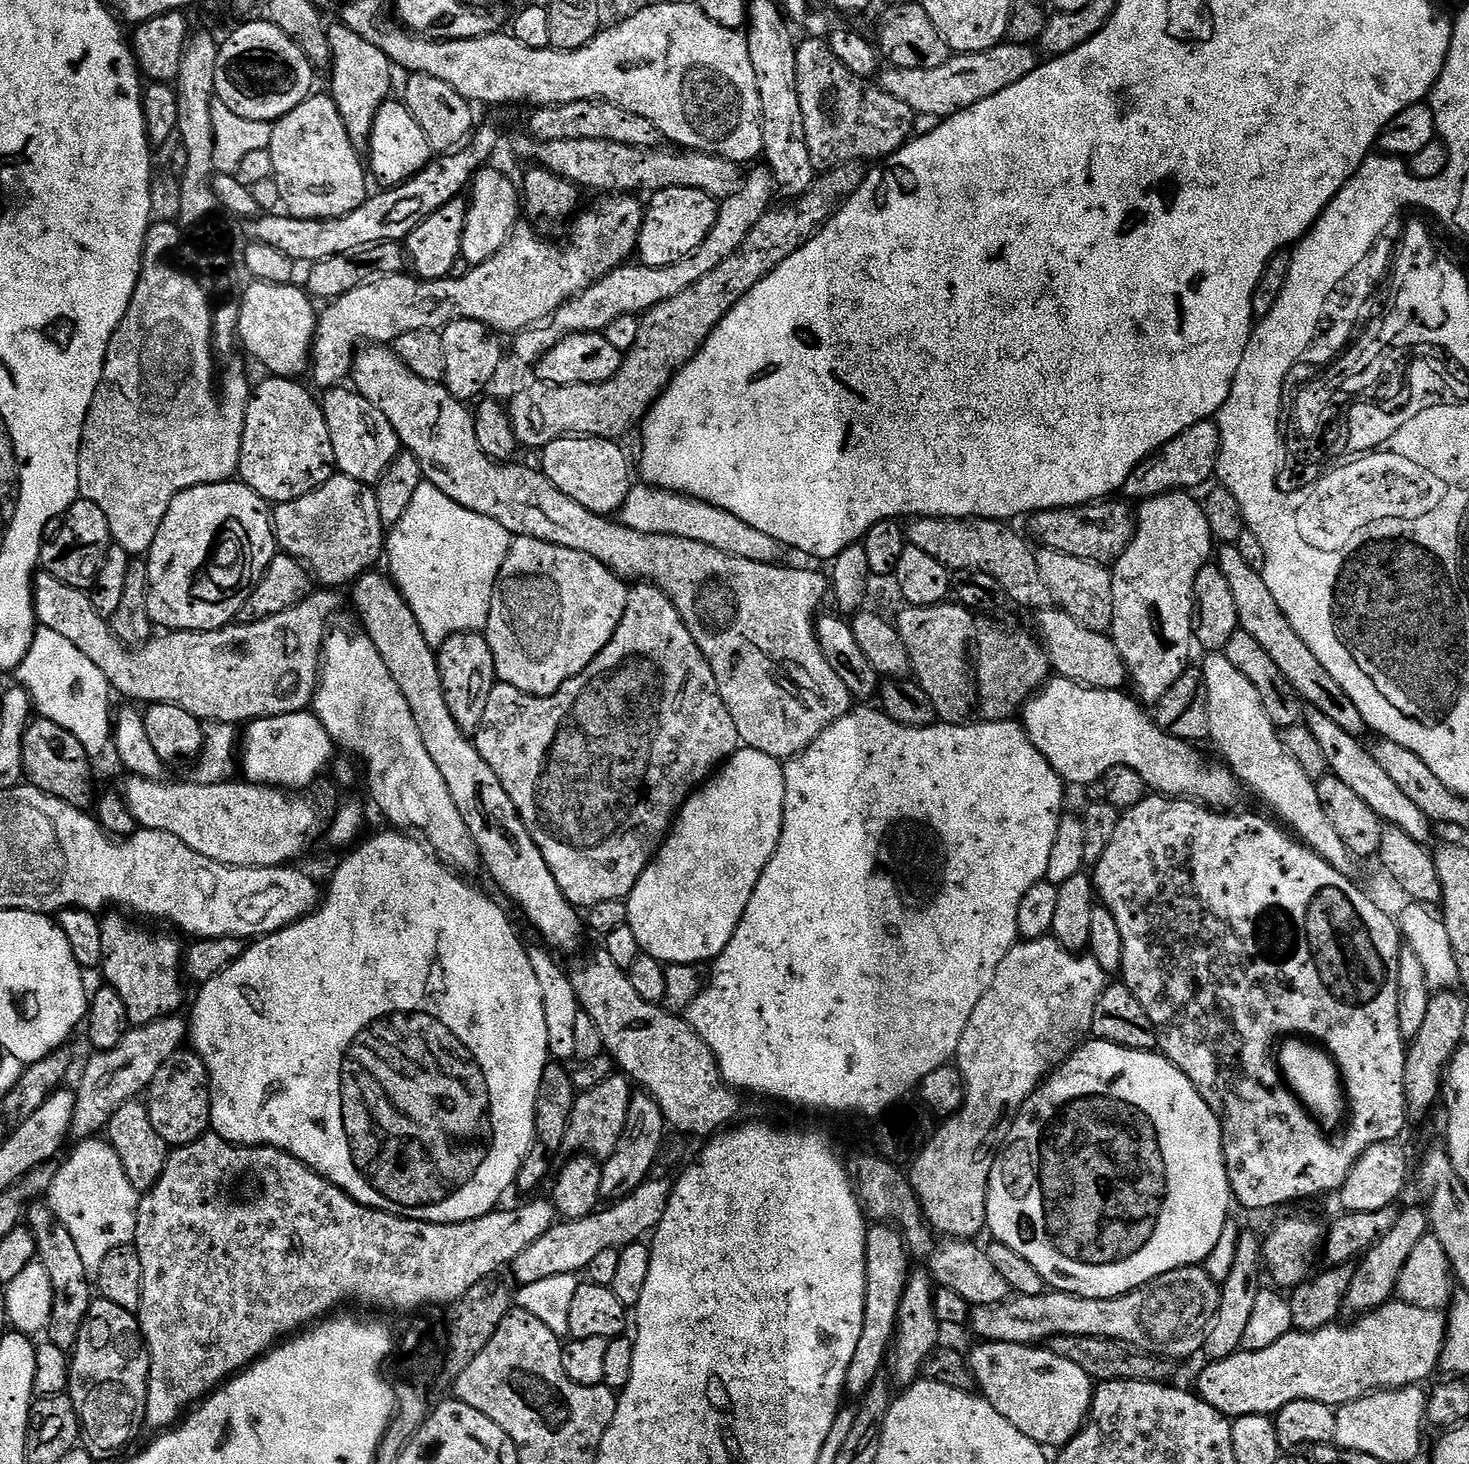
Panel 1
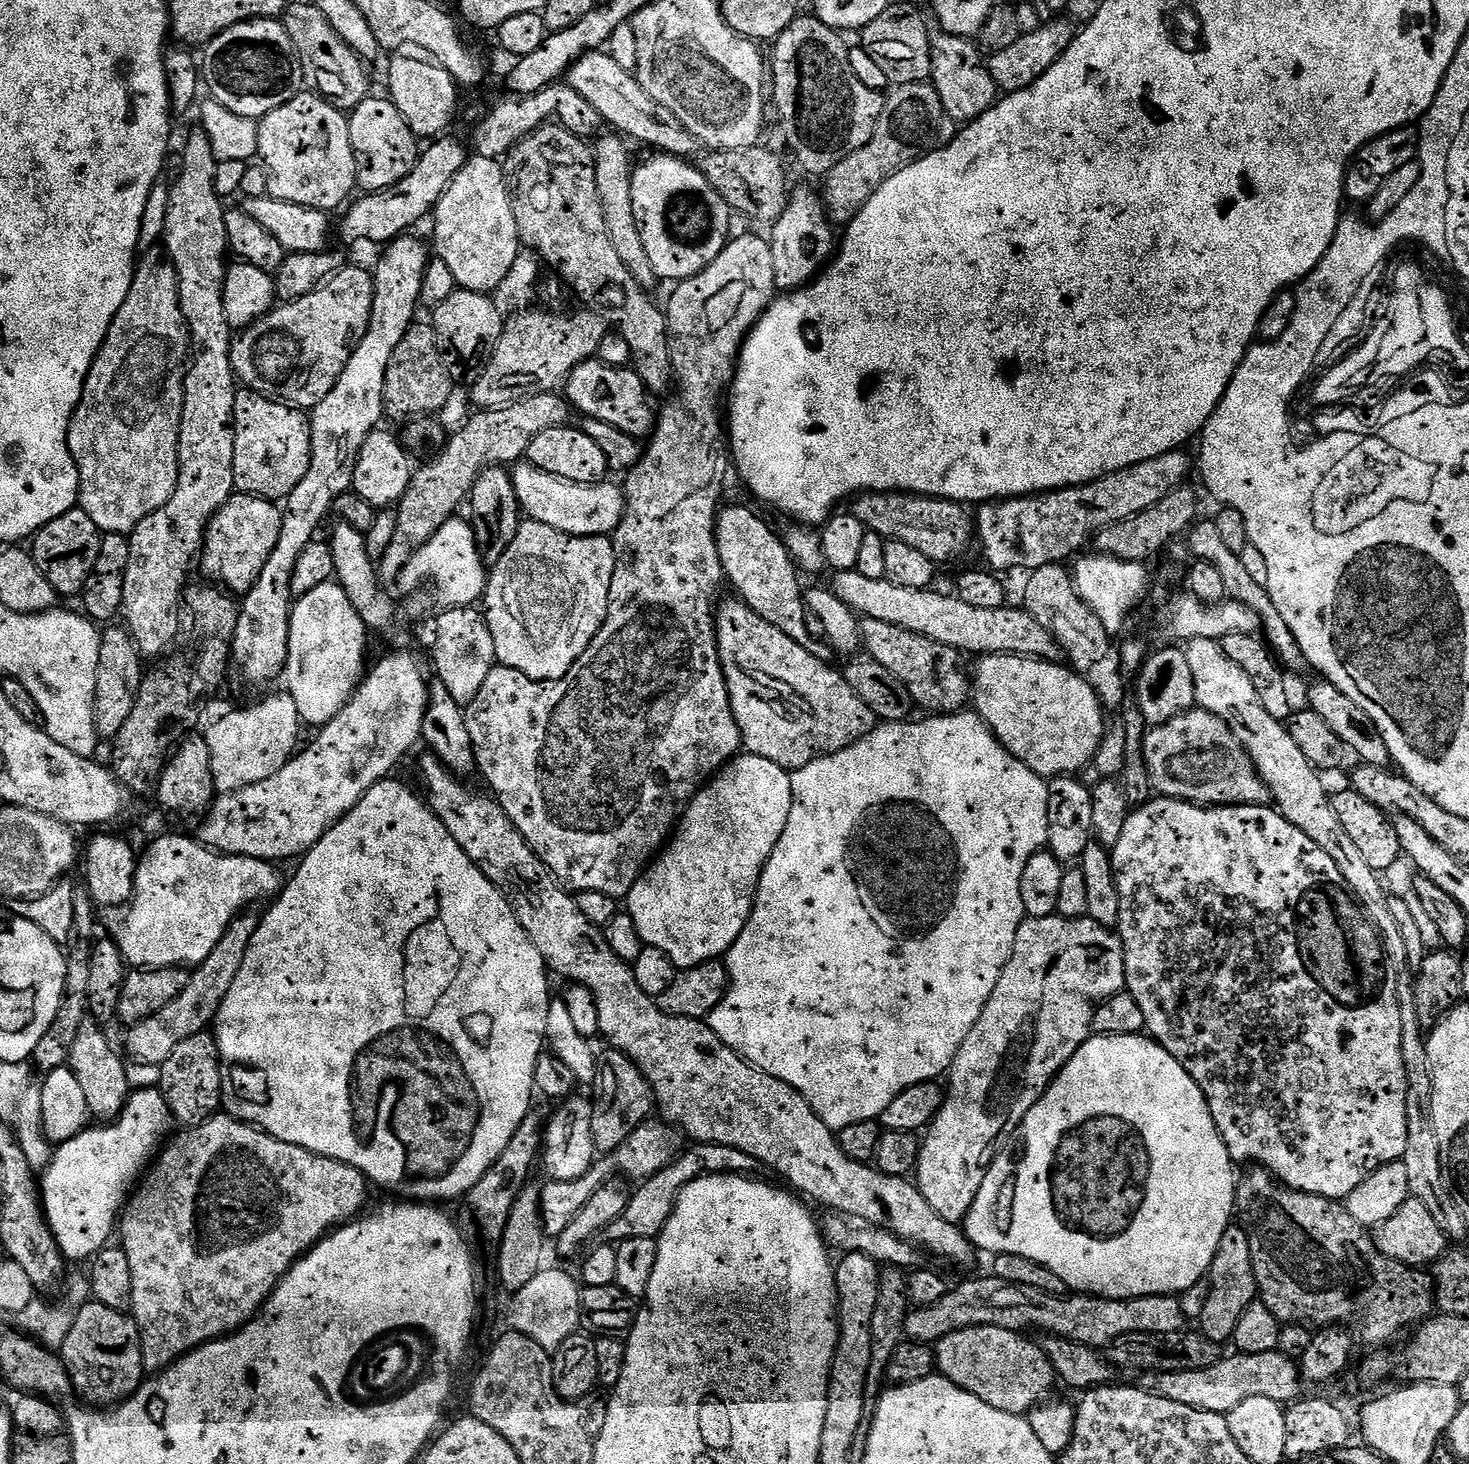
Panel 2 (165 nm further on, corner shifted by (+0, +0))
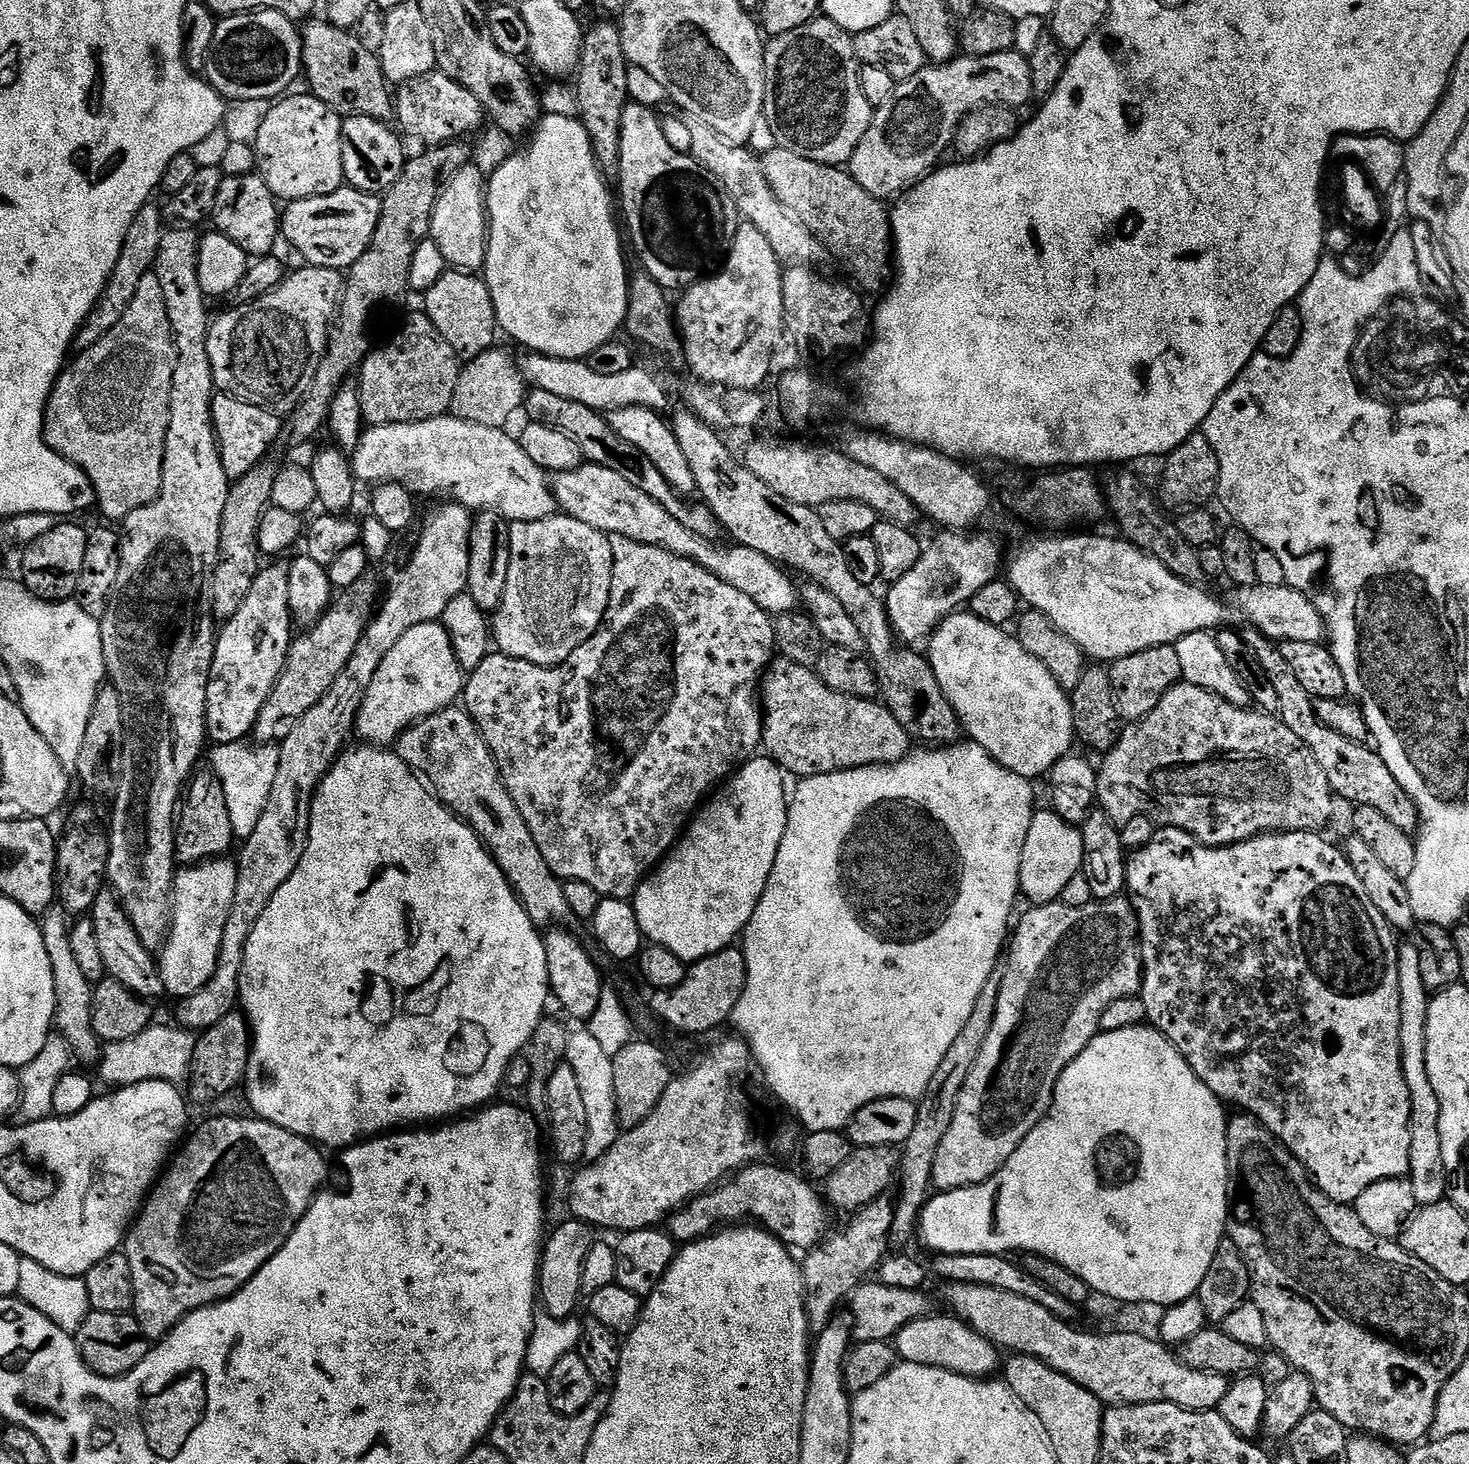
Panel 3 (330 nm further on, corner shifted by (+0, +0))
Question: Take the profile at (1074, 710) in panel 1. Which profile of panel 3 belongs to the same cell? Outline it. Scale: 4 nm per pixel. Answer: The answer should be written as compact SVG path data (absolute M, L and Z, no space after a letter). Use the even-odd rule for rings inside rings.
M957 610L940 623L928 646L926 655L938 678L938 686L942 686L942 694L946 694L963 731L972 735L971 743L985 748L999 764L1035 781L1036 776L1047 777L1055 764L1073 751L1076 727L1069 693L1011 631L982 622L971 611Z

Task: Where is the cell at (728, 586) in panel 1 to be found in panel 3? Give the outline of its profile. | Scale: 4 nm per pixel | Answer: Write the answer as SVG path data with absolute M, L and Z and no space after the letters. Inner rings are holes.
M783 658L777 659L769 667L762 681L762 715L763 751L775 760L785 773L792 775L793 772L796 778L845 772L851 768L865 768L871 764L897 764L910 752L908 732L883 703L875 699L863 700L838 694L838 690L830 690L830 686L826 686L826 682L822 682L822 678L816 675L813 669L796 665Z

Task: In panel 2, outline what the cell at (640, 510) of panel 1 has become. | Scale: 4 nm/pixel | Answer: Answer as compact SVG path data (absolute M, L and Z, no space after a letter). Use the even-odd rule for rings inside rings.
M527 462L517 463L511 469L511 474L516 497L520 499L520 507L527 519L554 526L554 530L562 530L562 534L571 536L611 537L622 522L626 511L626 497L619 483L570 482L570 478L546 474L546 470L538 470Z

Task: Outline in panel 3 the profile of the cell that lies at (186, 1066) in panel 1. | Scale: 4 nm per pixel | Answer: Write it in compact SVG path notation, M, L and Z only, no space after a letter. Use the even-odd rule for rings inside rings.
M233 1010L214 1026L199 1035L193 1052L191 1073L187 1077L187 1091L192 1091L191 1099L200 1104L212 1104L223 1098L227 1092L237 1091L248 1070L248 1054L252 1047L252 1037L247 1019L240 1010Z

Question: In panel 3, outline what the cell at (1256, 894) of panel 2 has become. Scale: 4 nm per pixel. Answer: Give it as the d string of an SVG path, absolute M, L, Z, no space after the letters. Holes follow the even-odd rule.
M1167 826L1157 827L1154 838L1146 842L1141 848L1135 849L1127 857L1128 882L1126 885L1127 899L1132 901L1132 908L1136 912L1136 920L1140 923L1140 960L1144 963L1144 974L1140 977L1140 991L1138 993L1140 1001L1146 1006L1148 1015L1147 1023L1161 1032L1173 1046L1186 1058L1186 1062L1198 1074L1200 1081L1207 1086L1216 1097L1225 1105L1239 1110L1241 1113L1254 1116L1256 1121L1278 1142L1282 1142L1290 1150L1294 1158L1298 1158L1300 1165L1307 1170L1311 1176L1313 1184L1325 1192L1330 1199L1336 1200L1339 1204L1349 1206L1355 1205L1358 1194L1374 1182L1383 1180L1399 1180L1407 1177L1410 1166L1410 1090L1406 1090L1406 1078L1402 1074L1400 1065L1400 995L1398 994L1398 940L1394 935L1394 930L1378 914L1378 909L1374 907L1374 902L1370 902L1370 894L1366 894L1362 882L1358 879L1358 874L1354 874L1354 866L1344 857L1343 851L1336 848L1328 840L1323 840L1323 835L1315 832L1270 832L1262 836L1255 836L1253 840L1244 840L1241 844L1232 844L1229 848L1207 848L1204 844L1199 844L1188 832L1183 832L1181 828L1169 828Z

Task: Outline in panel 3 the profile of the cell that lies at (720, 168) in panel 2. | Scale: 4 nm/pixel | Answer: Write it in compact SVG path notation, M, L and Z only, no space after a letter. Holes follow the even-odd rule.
M772 146L772 149L762 156L760 167L769 180L769 185L772 187L773 194L777 196L778 202L809 228L813 236L826 249L827 255L829 252L853 276L851 279L865 293L876 291L879 293L889 283L894 272L894 241L890 208L885 201L874 198L874 194L866 194L866 190L862 190L862 186L854 182L851 172L843 167L810 162L810 158L801 158L798 154L779 146Z

